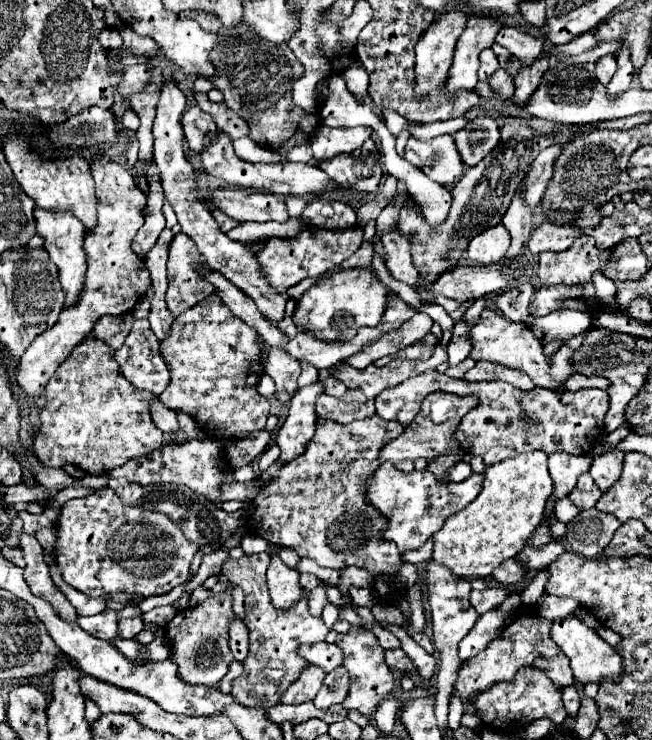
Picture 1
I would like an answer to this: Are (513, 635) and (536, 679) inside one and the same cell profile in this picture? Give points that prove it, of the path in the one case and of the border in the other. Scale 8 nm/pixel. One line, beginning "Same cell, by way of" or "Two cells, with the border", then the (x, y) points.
Two cells, with the border (481, 692), (488, 690), (495, 683), (512, 681), (517, 671), (521, 670), (521, 667), (524, 666), (542, 669), (549, 676), (549, 679), (561, 690)

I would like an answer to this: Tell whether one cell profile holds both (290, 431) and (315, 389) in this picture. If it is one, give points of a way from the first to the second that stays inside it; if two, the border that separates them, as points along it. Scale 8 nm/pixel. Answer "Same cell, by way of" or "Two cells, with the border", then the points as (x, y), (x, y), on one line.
Same cell, by way of (289, 423), (297, 401)

